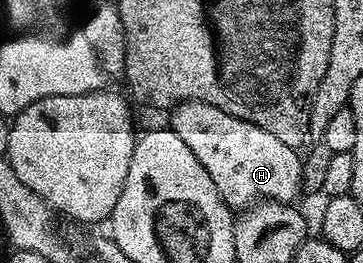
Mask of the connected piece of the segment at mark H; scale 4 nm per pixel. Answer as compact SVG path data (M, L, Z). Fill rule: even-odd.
M185 101L177 106L171 110L170 128L194 151L194 159L206 167L229 209L243 211L262 201L297 200L295 197L304 189L304 162L297 150L286 147L270 131L262 131L262 127L254 127L254 123L246 123L210 103Z

